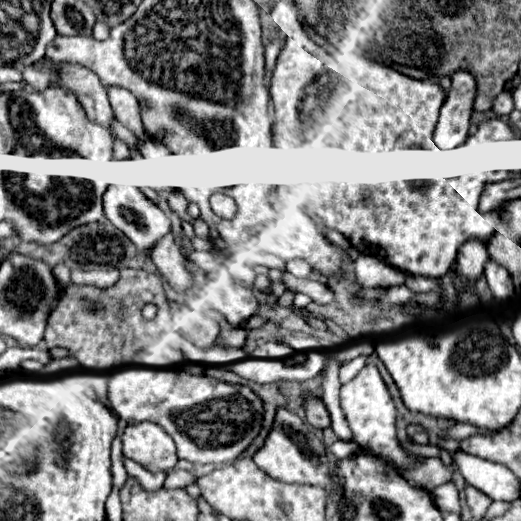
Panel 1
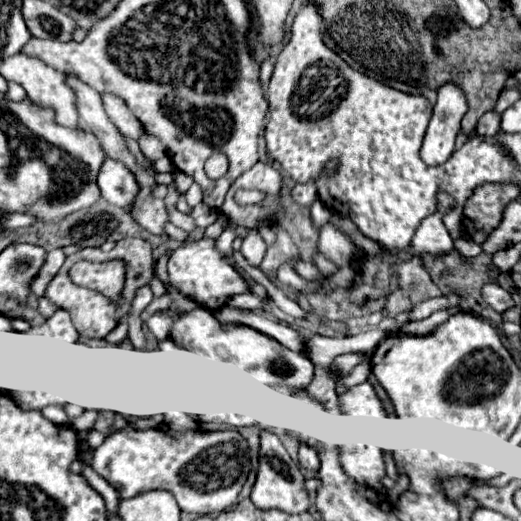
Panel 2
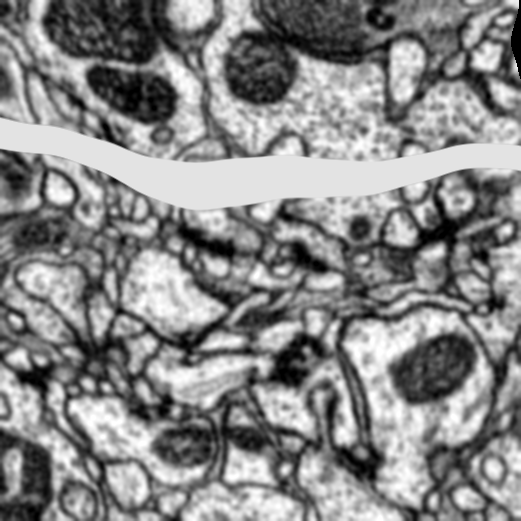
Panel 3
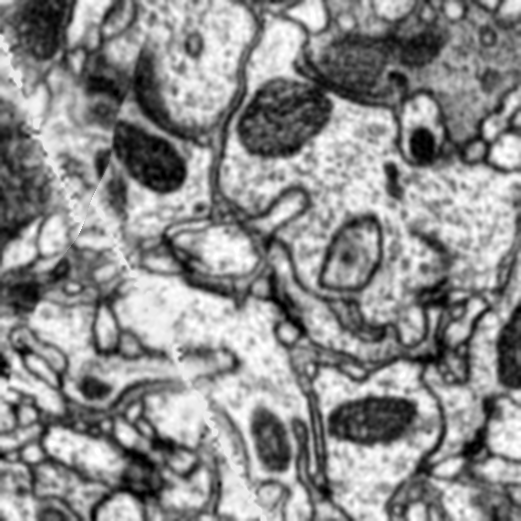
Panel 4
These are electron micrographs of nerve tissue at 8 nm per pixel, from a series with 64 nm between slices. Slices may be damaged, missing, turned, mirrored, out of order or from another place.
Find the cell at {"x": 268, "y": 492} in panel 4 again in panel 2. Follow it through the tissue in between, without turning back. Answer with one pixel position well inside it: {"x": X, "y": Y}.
{"x": 307, "y": 456}

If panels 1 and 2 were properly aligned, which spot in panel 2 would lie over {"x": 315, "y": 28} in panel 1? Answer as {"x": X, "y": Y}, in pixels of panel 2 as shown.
{"x": 326, "y": 42}

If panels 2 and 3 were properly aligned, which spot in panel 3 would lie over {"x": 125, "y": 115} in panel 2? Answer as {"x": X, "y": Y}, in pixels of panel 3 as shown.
{"x": 62, "y": 92}

